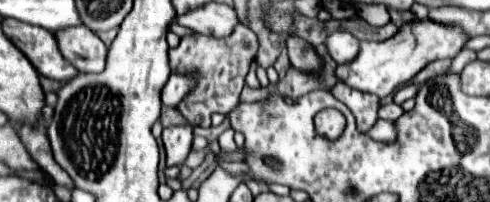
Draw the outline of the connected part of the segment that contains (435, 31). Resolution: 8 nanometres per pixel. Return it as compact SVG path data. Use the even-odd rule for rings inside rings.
M430 19L416 21L410 25L404 25L388 41L382 41L382 43L360 41L358 55L348 65L346 63L338 65L336 77L340 83L346 83L352 89L372 93L372 95L378 95L380 99L384 99L384 97L392 95L396 91L396 87L406 85L430 61L446 59L446 57L454 59L466 41L468 41L468 37L464 37L464 33L456 27L444 27Z

